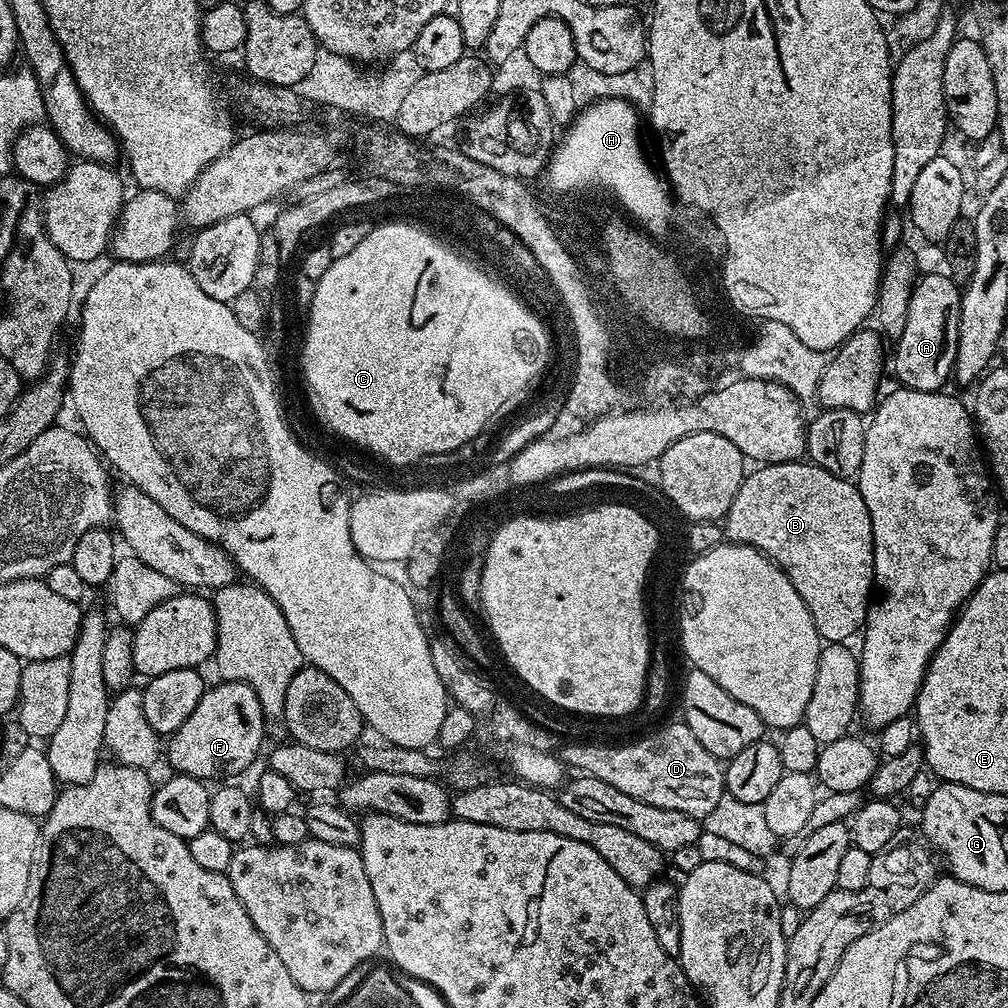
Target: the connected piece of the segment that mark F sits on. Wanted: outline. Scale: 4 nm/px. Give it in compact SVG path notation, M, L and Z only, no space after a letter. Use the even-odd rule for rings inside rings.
M242 681L217 683L213 688L212 685L205 687L198 706L194 706L194 714L167 737L166 760L168 756L173 773L205 782L220 782L246 771L260 752L266 717L258 694Z

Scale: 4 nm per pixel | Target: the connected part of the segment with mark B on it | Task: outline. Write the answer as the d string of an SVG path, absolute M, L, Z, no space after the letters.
M803 459L790 460L788 463L765 463L757 467L757 472L749 471L740 484L738 494L734 494L734 502L730 502L728 513L722 520L723 531L727 539L734 544L747 544L750 548L757 548L763 552L781 572L784 577L798 590L798 598L806 606L806 610L812 615L812 621L816 623L816 632L821 641L830 644L843 644L851 641L851 636L861 631L864 620L868 617L868 606L874 595L874 534L870 526L870 510L866 510L866 502L862 502L862 494L859 487L851 479L835 476L828 470L824 470L811 462Z

